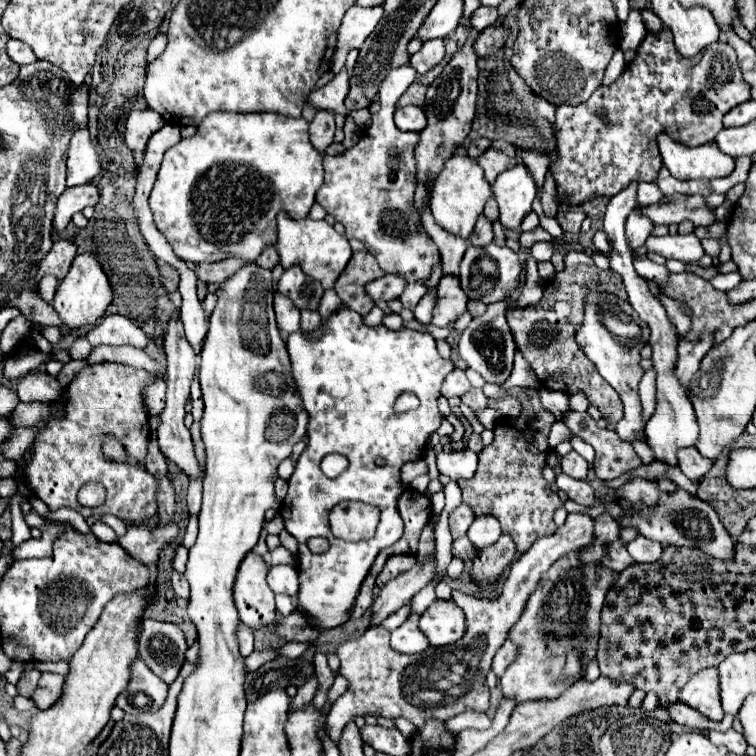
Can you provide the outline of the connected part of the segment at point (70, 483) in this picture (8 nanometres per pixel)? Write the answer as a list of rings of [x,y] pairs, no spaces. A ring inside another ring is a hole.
[[[102,362],[86,366],[72,384],[64,390],[64,414],[60,418],[50,416],[52,404],[18,404],[18,408],[8,416],[14,428],[44,424],[34,440],[34,456],[26,466],[26,476],[32,494],[38,496],[50,510],[62,506],[78,510],[82,516],[92,514],[114,514],[126,524],[142,524],[152,518],[158,510],[156,488],[158,482],[152,474],[144,470],[142,464],[116,462],[104,456],[102,440],[104,436],[114,436],[126,450],[126,454],[138,462],[146,458],[146,446],[150,436],[148,412],[142,404],[142,390],[152,382],[152,374],[146,370],[136,370],[126,364]],[[86,482],[102,482],[106,488],[106,502],[98,508],[84,508],[78,504],[76,494]]]

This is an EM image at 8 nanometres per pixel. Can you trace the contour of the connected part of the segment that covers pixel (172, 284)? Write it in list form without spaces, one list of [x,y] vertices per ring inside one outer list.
[[[164,264],[164,266],[160,266],[160,276],[162,276],[162,286],[164,286],[168,292],[178,290],[178,282],[180,282],[178,270],[174,270],[170,264]]]

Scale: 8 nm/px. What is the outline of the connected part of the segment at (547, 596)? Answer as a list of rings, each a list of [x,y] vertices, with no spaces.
[[[576,556],[576,566],[568,570],[566,580],[558,580],[552,590],[544,590],[542,582],[532,592],[526,602],[526,610],[518,624],[510,632],[510,640],[520,646],[518,660],[508,666],[504,676],[500,678],[500,686],[504,696],[516,696],[518,704],[526,700],[542,700],[560,696],[570,684],[578,678],[568,680],[566,684],[558,684],[562,674],[568,650],[576,648],[580,652],[582,664],[586,666],[598,648],[598,628],[600,628],[600,610],[604,604],[604,596],[608,586],[614,582],[614,572],[608,568],[596,568],[594,564],[580,564]]]

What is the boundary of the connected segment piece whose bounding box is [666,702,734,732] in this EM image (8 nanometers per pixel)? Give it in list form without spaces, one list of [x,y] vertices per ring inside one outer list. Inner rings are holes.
[[[684,702],[668,704],[666,712],[668,712],[668,716],[670,716],[672,722],[684,724],[684,726],[690,726],[690,728],[696,728],[696,730],[706,730],[706,732],[710,732],[710,730],[722,730],[722,732],[726,732],[726,730],[732,728],[732,722],[734,722],[732,714],[726,714],[722,722],[712,722],[712,720],[708,720],[706,716],[702,716],[700,712],[696,712],[694,708],[690,708]]]

